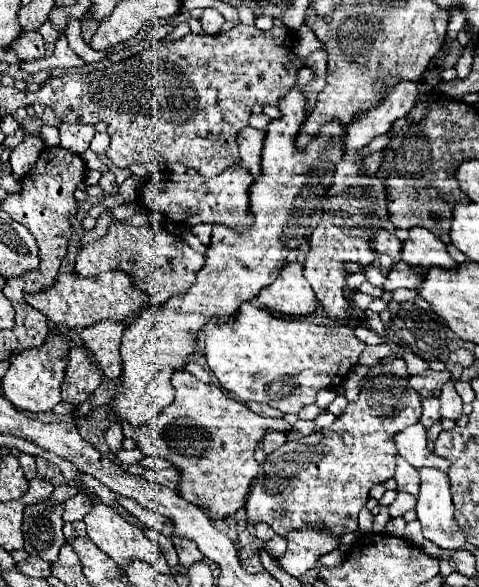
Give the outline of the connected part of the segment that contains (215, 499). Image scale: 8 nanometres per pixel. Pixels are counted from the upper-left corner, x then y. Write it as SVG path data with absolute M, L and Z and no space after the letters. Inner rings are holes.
M187 371L173 373L175 401L165 407L155 419L141 427L129 423L123 425L123 435L137 443L145 455L167 459L179 471L179 495L207 511L209 517L225 519L243 507L249 483L259 473L259 463L255 461L255 449L263 441L263 435L271 431L291 431L285 419L261 417L249 411L243 403L227 397L221 387L205 385L195 375Z

